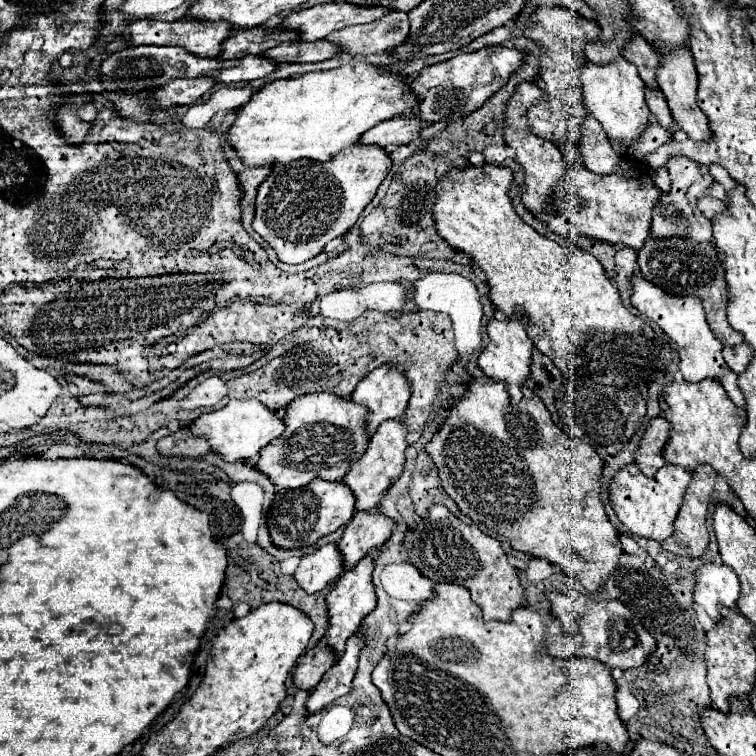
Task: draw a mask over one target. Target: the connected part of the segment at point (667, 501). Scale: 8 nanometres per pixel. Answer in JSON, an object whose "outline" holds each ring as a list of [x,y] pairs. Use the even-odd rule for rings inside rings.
{"outline":[[[636,464],[622,468],[610,482],[610,502],[618,520],[636,536],[666,540],[674,532],[674,520],[684,502],[684,494],[692,482],[692,474],[686,468],[666,464],[652,478],[644,476]]]}

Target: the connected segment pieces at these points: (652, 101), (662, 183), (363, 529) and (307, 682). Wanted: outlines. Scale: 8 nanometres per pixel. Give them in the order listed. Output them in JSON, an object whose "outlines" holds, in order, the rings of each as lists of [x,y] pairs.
{"outlines":[[[[646,88],[646,104],[650,108],[650,112],[656,116],[656,120],[660,122],[662,128],[666,128],[668,132],[676,132],[678,126],[672,122],[672,114],[668,112],[664,94],[656,88]]],[[[656,168],[652,176],[654,176],[654,184],[658,184],[662,192],[668,192],[668,184],[670,184],[668,170],[666,170],[666,168]]],[[[378,508],[356,512],[352,520],[346,524],[344,534],[338,542],[346,558],[344,562],[346,568],[352,568],[370,550],[382,546],[394,532],[394,528],[396,528],[396,520],[380,514]]],[[[320,640],[304,656],[300,656],[294,670],[294,684],[298,688],[312,690],[320,682],[324,672],[334,664],[334,660],[336,660],[336,652],[324,640]]]]}

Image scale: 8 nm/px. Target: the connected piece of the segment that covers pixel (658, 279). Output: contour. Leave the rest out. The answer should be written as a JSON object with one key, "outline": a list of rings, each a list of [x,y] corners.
{"outline":[[[648,238],[642,250],[638,252],[638,266],[640,274],[644,280],[652,282],[654,286],[662,288],[668,294],[694,294],[702,298],[704,310],[706,310],[706,320],[714,332],[714,336],[724,344],[724,346],[734,346],[744,342],[740,334],[734,332],[734,328],[728,324],[726,318],[726,284],[724,284],[724,268],[716,256],[710,256],[702,250],[712,250],[710,246],[700,246],[694,240],[656,240]]]}

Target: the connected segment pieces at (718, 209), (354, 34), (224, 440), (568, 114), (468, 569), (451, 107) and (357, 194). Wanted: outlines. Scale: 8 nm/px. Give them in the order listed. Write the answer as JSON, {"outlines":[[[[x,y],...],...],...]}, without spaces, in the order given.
{"outlines":[[[[702,198],[698,200],[698,208],[704,212],[706,218],[714,218],[716,214],[722,214],[726,210],[724,202],[718,198]]],[[[392,10],[388,16],[370,22],[360,24],[352,28],[344,28],[340,32],[332,32],[328,38],[330,42],[342,46],[342,50],[350,54],[374,54],[386,48],[396,48],[404,44],[410,36],[410,22],[406,12]]],[[[248,398],[248,400],[230,400],[224,408],[214,410],[210,414],[202,414],[190,424],[190,428],[196,436],[208,438],[212,450],[224,456],[226,460],[240,460],[240,458],[250,460],[260,452],[260,448],[280,438],[286,426],[284,420],[278,416],[278,412],[260,404],[260,400],[256,398]]],[[[538,8],[532,20],[534,22],[524,30],[524,34],[534,42],[538,42],[540,46],[544,46],[546,50],[546,54],[540,60],[540,78],[538,78],[538,84],[546,92],[546,98],[544,102],[536,102],[532,108],[528,108],[526,118],[530,130],[536,136],[546,138],[550,142],[560,140],[580,142],[584,118],[590,114],[584,104],[584,94],[580,86],[580,72],[586,64],[584,46],[590,40],[596,40],[598,26],[572,14],[572,10],[568,8]]],[[[432,506],[416,530],[404,538],[404,552],[410,562],[430,580],[438,584],[460,584],[478,600],[484,620],[510,622],[512,612],[526,602],[526,590],[520,584],[516,568],[508,562],[502,544],[484,534],[478,526],[460,522],[448,508]]],[[[496,44],[426,66],[420,76],[410,84],[414,94],[420,96],[420,108],[416,114],[420,114],[426,122],[448,122],[448,118],[456,120],[474,112],[506,84],[506,80],[522,66],[524,56],[524,50]]],[[[356,144],[352,148],[346,148],[346,152],[336,156],[336,160],[328,160],[324,164],[316,160],[294,160],[292,164],[274,168],[274,174],[270,174],[260,184],[260,192],[256,198],[256,218],[252,222],[254,230],[276,250],[282,262],[286,264],[306,262],[320,254],[330,240],[334,240],[336,236],[344,236],[356,224],[360,212],[372,202],[390,166],[392,160],[382,146]]]]}

